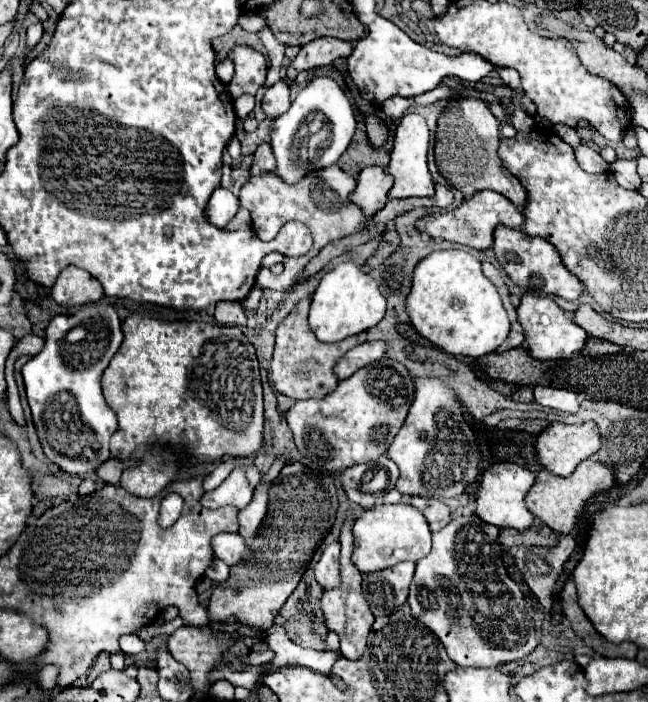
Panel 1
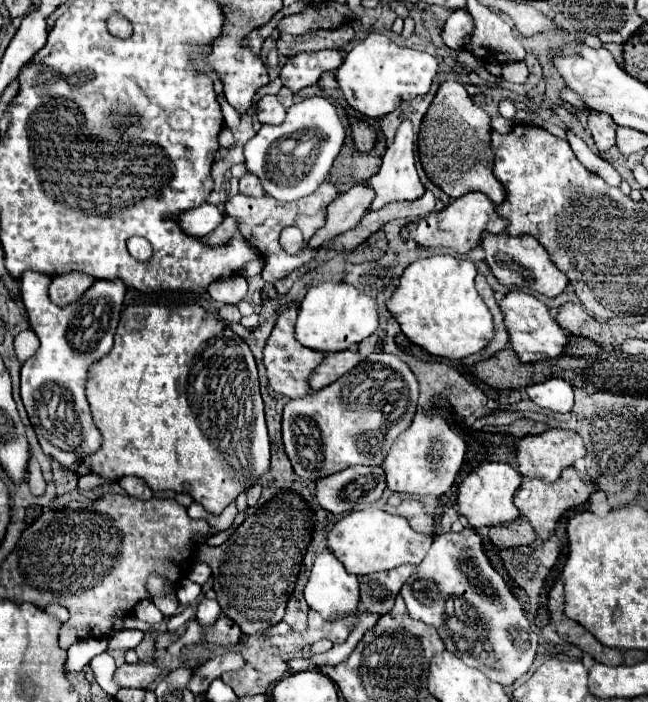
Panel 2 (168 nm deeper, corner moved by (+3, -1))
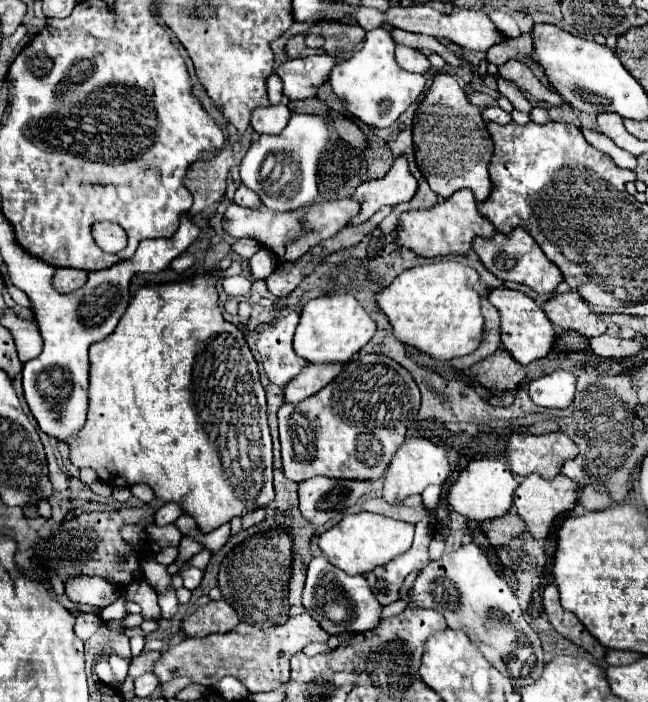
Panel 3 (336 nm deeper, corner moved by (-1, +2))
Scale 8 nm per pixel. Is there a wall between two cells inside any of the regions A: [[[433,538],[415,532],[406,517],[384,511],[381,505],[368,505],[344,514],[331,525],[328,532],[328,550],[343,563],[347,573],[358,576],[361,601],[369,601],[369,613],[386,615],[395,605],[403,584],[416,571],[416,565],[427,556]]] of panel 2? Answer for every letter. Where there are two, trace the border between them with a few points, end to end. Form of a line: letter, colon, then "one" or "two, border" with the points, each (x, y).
A: two, border (415, 566), (404, 563), (386, 570), (358, 576)

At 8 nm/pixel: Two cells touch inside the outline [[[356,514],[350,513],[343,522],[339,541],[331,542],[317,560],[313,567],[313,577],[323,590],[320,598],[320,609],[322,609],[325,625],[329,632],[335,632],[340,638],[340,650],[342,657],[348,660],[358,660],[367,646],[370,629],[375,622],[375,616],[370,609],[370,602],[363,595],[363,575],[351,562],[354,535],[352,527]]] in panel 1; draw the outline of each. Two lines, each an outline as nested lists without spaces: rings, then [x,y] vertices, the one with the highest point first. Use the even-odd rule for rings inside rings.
[[[350,513],[343,522],[339,537],[341,544],[341,555],[339,559],[341,583],[338,588],[323,591],[320,598],[320,609],[322,609],[325,619],[325,625],[329,632],[335,632],[340,638],[340,650],[342,657],[348,660],[358,660],[367,646],[370,629],[375,622],[375,616],[370,609],[370,602],[363,595],[362,579],[363,575],[351,562],[353,551],[354,535],[352,527],[354,525],[356,514]]]
[[[339,541],[331,542],[317,560],[313,567],[313,577],[320,584],[323,591],[338,588],[341,583],[339,559],[341,555],[341,544]]]

